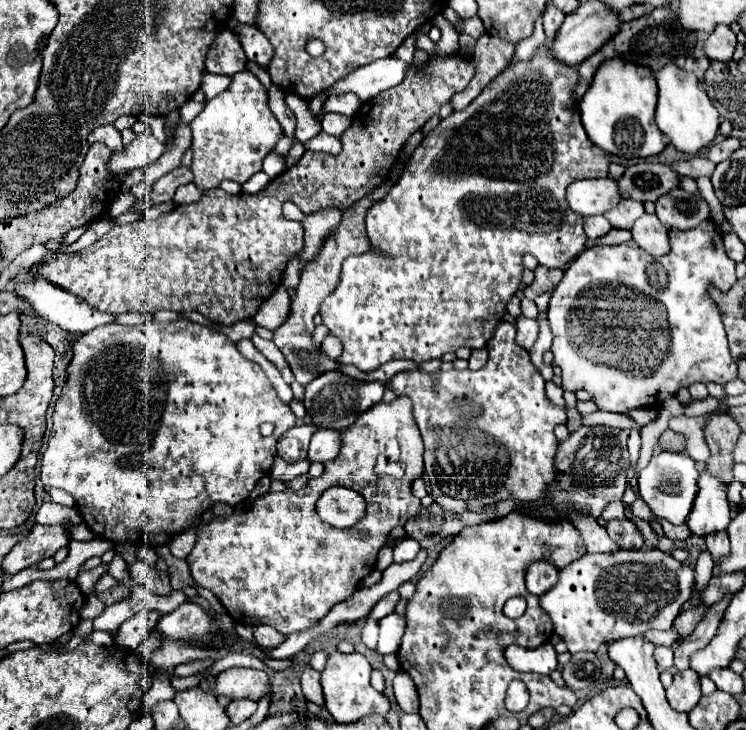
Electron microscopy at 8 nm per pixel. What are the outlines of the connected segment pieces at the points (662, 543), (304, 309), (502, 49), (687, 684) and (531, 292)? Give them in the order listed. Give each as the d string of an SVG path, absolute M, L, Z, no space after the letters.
M659 536L658 549L663 552L669 553L670 551L675 549L686 549L686 547L686 542L673 541L666 538L665 536Z
M386 180L382 182L378 188L374 188L372 192L368 192L368 198L362 198L358 200L356 204L352 204L350 208L344 210L342 214L342 222L338 224L338 228L334 232L330 232L322 246L320 246L320 252L318 256L306 264L302 268L302 276L300 276L300 284L294 288L294 296L290 300L290 314L288 314L288 320L284 324L280 324L276 330L274 330L274 338L272 342L280 348L280 352L284 354L284 358L288 360L294 376L298 378L300 384L308 384L312 382L316 376L328 372L328 370L336 370L338 368L338 362L334 360L328 360L326 356L320 354L320 348L316 348L312 344L312 332L314 332L314 316L318 314L318 308L322 304L322 300L332 292L332 288L336 288L338 280L340 280L340 266L344 262L344 258L352 256L352 254L366 254L372 250L372 244L370 244L370 238L366 236L366 224L364 224L364 216L366 216L366 210L376 202L380 200L382 196L386 196L386 192L392 188L392 182Z
M490 34L480 36L476 42L474 56L472 56L472 64L476 70L474 78L462 92L452 96L454 110L466 108L498 74L502 74L510 62L514 50L516 50L516 44L510 40L496 38Z
M694 670L676 672L672 686L666 688L666 698L674 710L690 712L702 698L700 676Z
M538 266L538 268L536 268L536 278L534 278L534 282L532 282L530 286L526 286L526 290L524 290L524 296L526 296L526 298L536 300L542 292L546 292L546 290L550 290L550 288L554 286L548 272L550 272L550 270L548 270L546 266Z

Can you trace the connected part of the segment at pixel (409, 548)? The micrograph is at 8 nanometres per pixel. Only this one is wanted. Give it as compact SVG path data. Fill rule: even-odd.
M402 538L396 546L394 546L394 562L408 562L412 558L416 558L416 552L420 550L420 544L416 544L416 540L412 538Z

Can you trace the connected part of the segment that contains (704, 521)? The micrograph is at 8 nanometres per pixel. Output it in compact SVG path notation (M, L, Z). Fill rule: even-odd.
M708 466L700 468L698 494L688 516L692 534L712 534L726 530L730 524L730 504L726 496L726 484L712 476Z

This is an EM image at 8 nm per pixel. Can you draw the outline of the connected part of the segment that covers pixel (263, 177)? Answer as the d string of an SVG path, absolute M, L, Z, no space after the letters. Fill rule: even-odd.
M258 172L258 174L254 174L248 182L242 184L242 190L248 192L248 194L256 194L256 192L260 192L264 186L268 186L268 182L270 182L270 176L268 176L266 172Z

